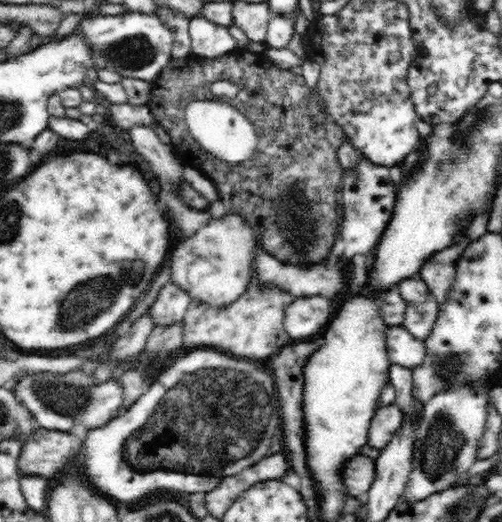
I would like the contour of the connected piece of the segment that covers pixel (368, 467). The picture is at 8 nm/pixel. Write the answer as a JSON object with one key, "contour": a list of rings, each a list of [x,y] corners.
{"contour":[[[361,454],[349,458],[342,475],[345,476],[346,490],[350,496],[364,498],[374,483],[375,474],[375,460]]]}

